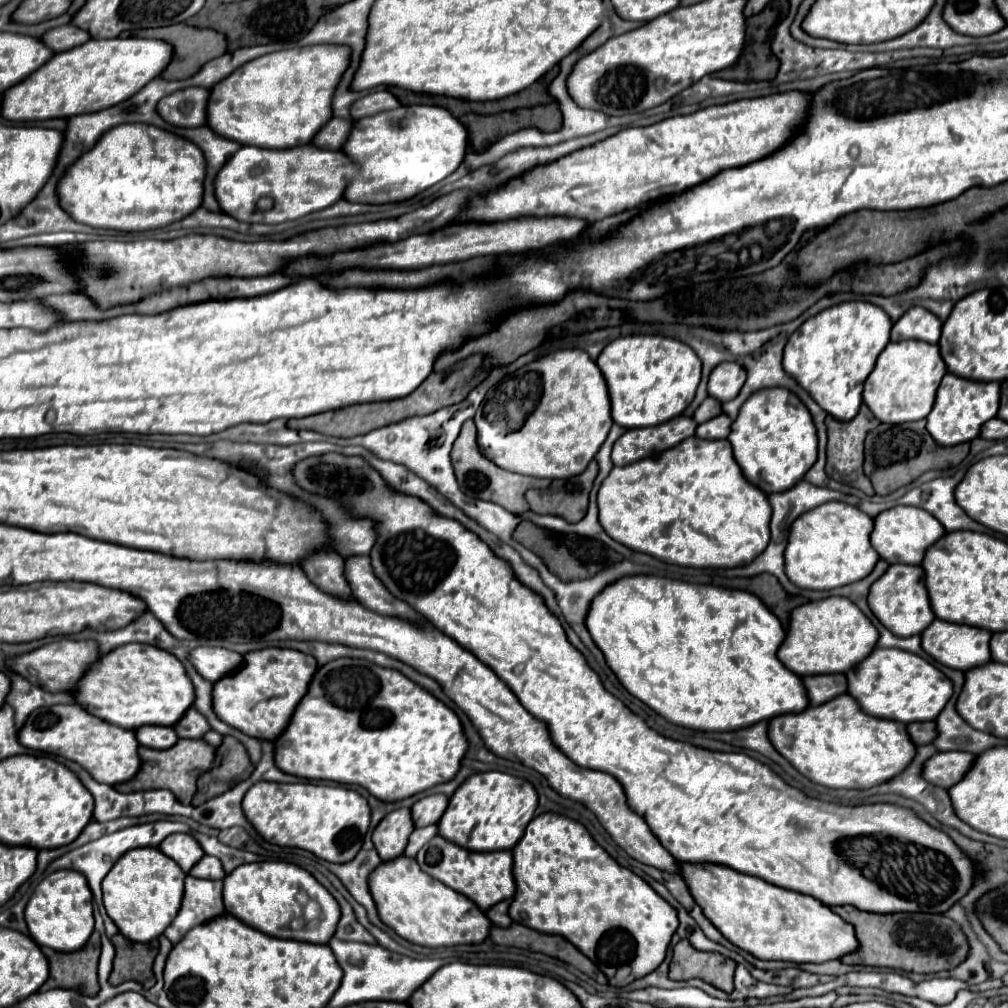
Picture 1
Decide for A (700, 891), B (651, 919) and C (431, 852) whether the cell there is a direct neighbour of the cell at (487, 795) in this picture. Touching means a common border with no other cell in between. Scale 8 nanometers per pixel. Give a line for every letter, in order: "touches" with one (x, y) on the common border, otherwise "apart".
A: apart
B: touches (523, 833)
C: touches (468, 849)

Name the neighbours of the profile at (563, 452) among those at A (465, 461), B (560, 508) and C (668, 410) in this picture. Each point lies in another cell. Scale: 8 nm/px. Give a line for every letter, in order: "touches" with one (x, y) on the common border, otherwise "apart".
A: touches (497, 464)
B: touches (575, 474)
C: touches (607, 390)

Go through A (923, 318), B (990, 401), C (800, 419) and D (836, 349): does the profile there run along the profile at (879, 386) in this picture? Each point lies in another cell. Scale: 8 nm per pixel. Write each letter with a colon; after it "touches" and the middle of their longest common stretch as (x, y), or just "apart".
A: touches (914, 339)
B: touches (935, 395)
C: apart
D: touches (870, 372)

